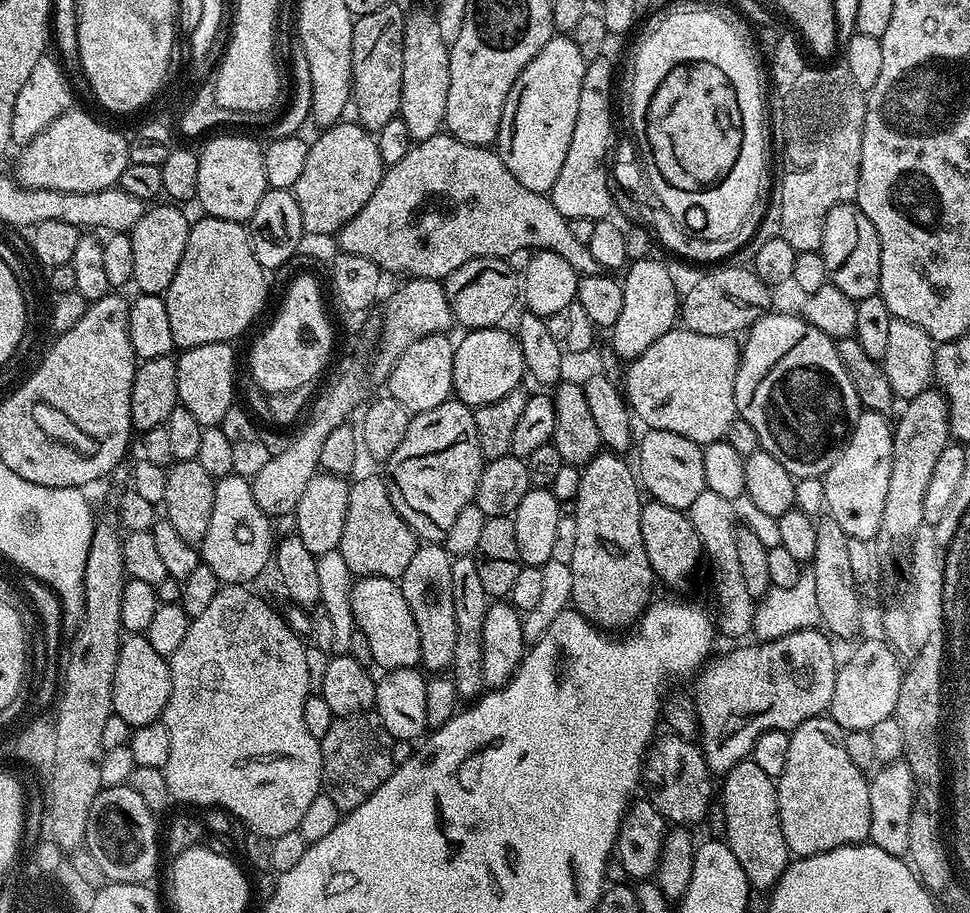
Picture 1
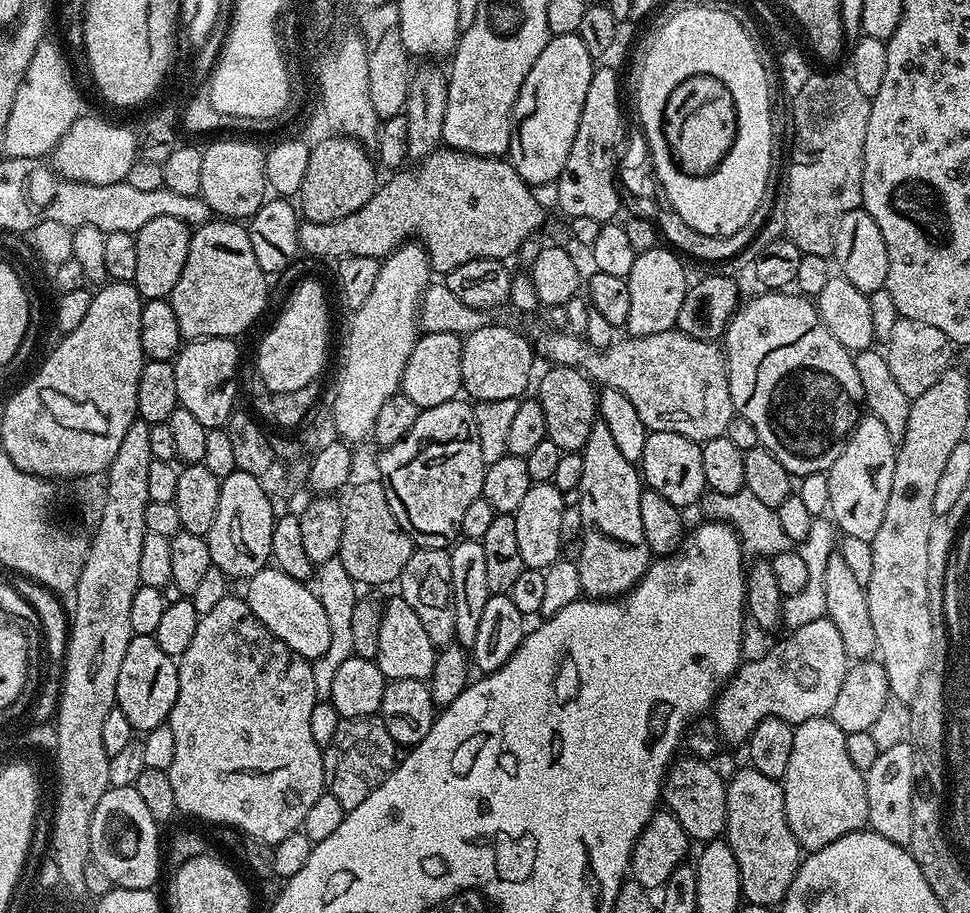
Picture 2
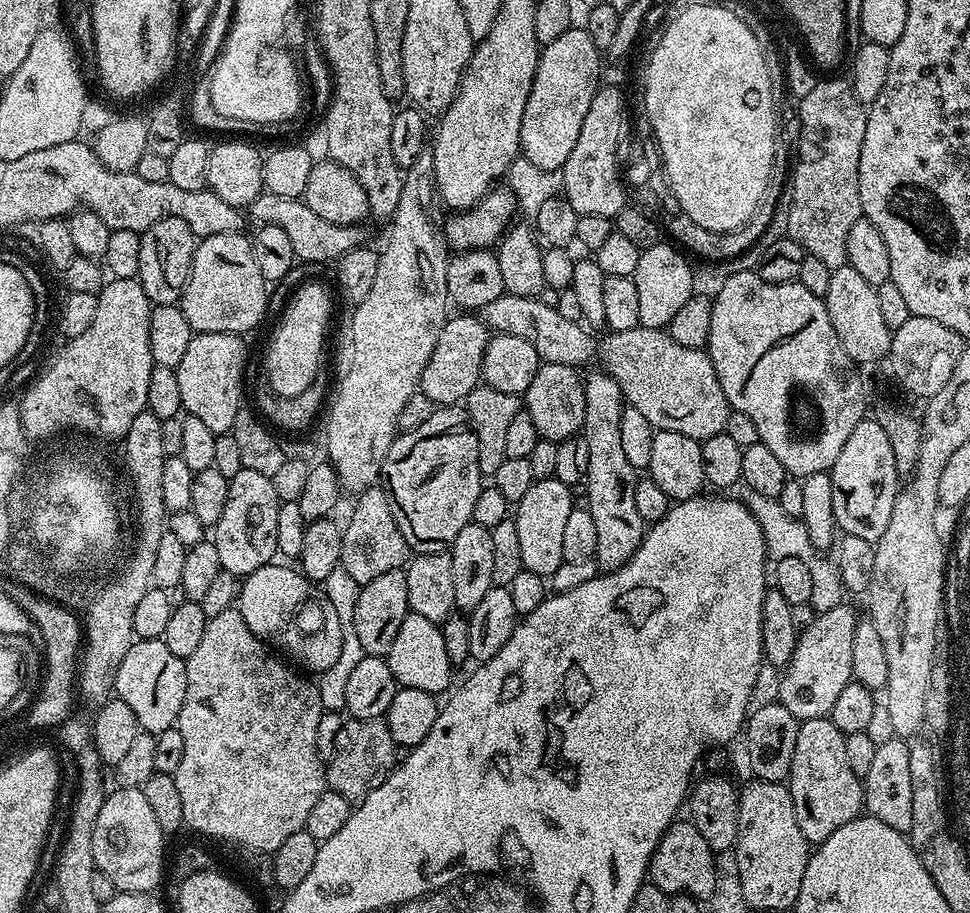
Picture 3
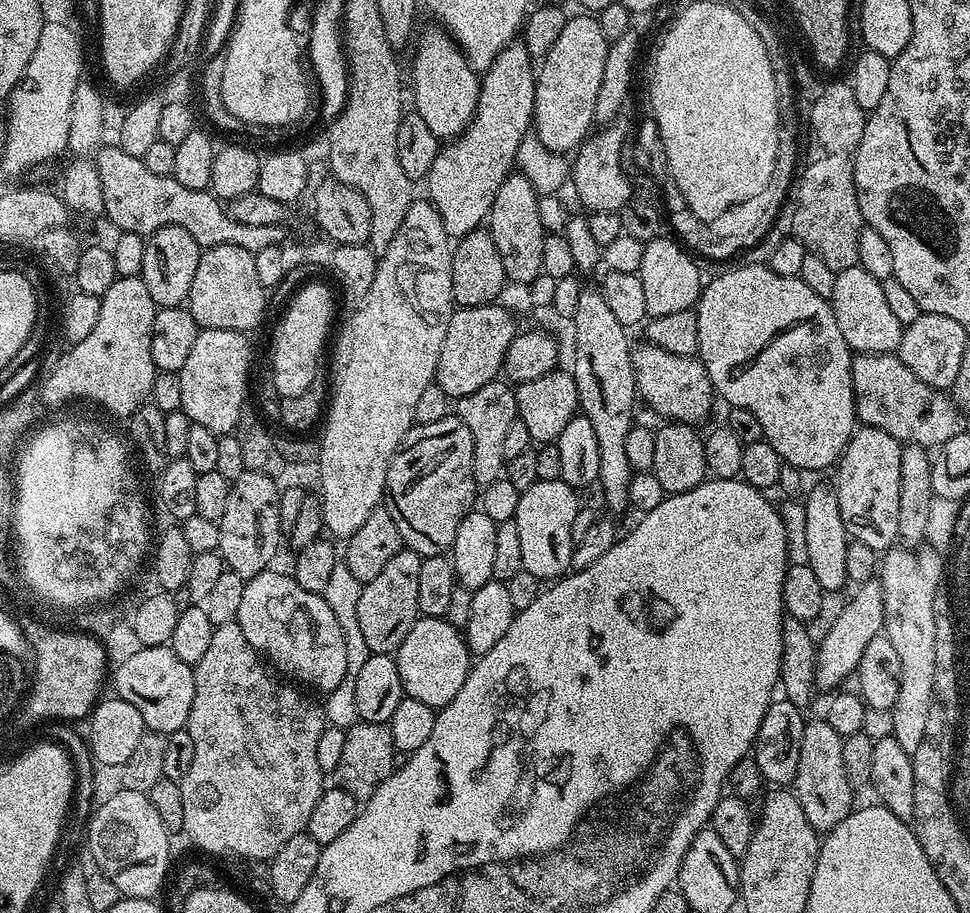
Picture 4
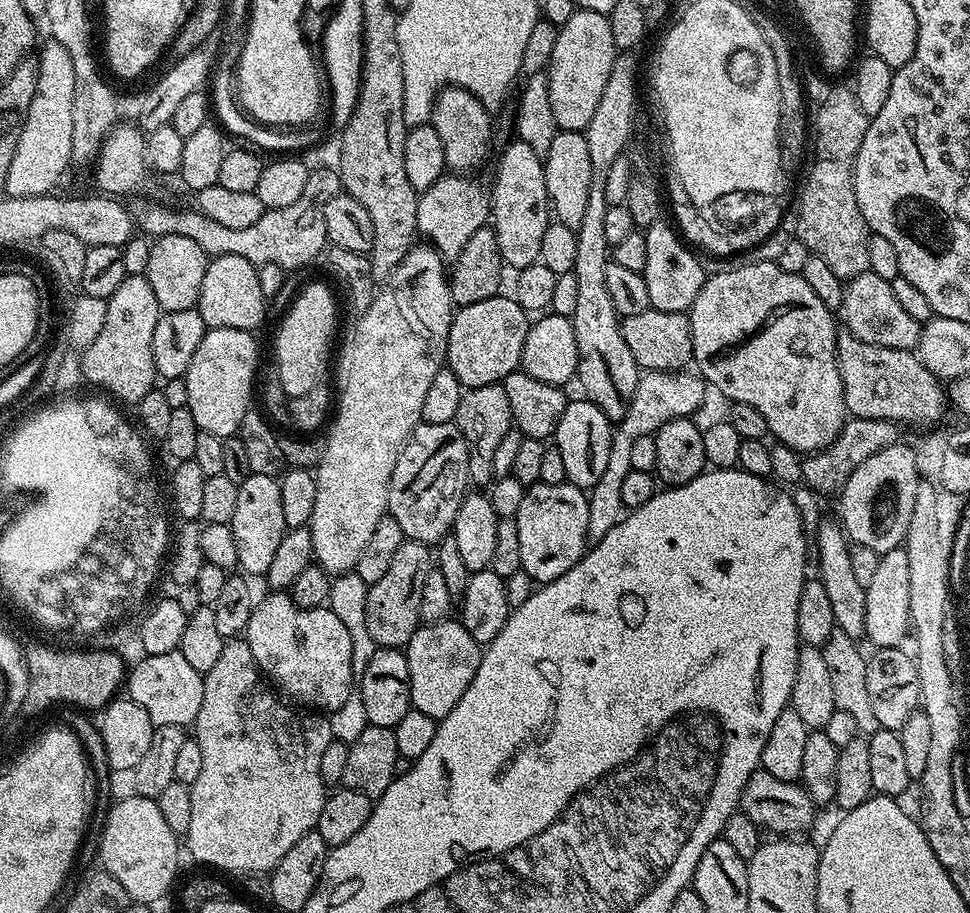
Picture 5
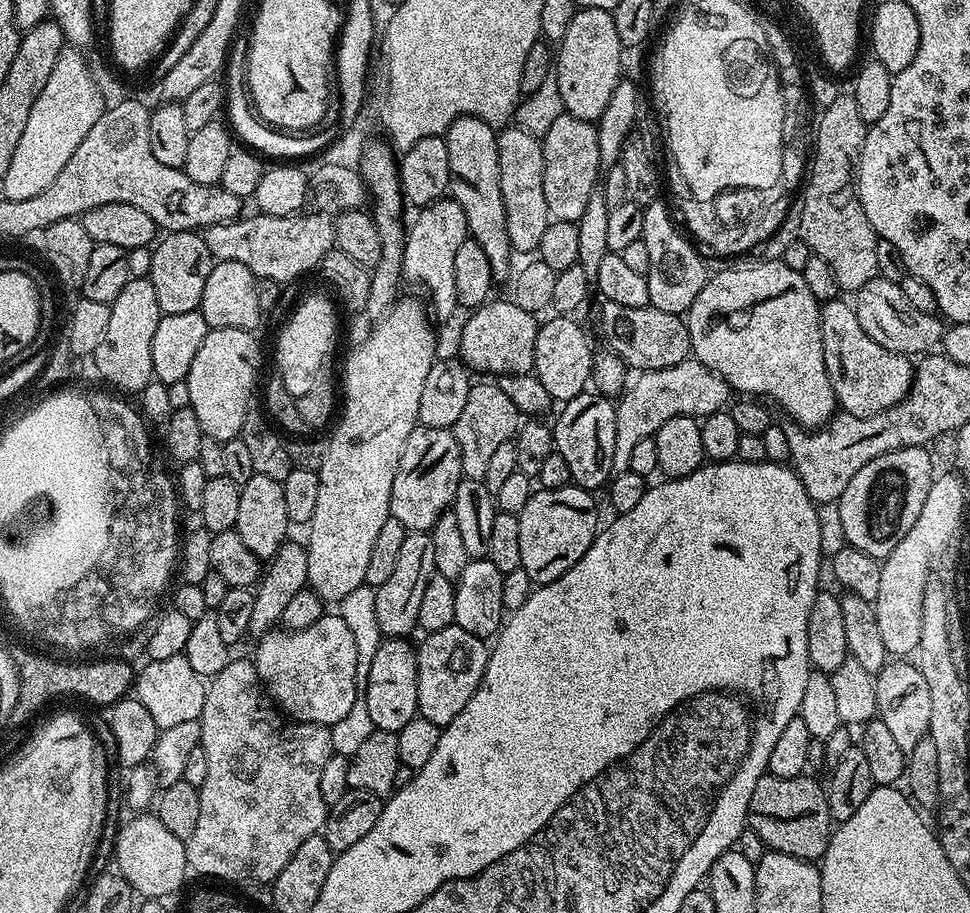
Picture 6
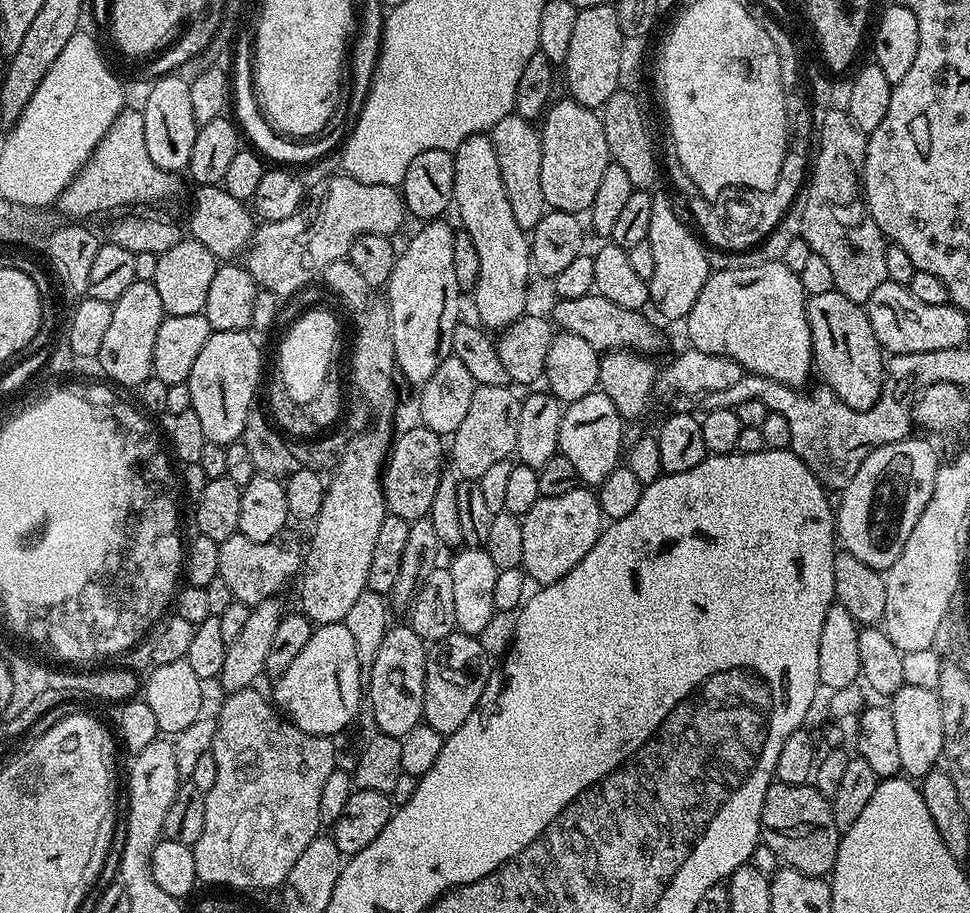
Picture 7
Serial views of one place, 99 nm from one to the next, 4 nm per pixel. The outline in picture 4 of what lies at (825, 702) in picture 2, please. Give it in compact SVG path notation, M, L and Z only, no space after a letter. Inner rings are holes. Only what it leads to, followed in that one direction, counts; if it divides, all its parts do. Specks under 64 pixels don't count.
M873 578L859 585L856 593L848 600L848 605L836 616L836 621L828 628L824 636L824 644L819 645L816 654L816 679L815 687L832 688L836 690L849 675L855 673L860 664L862 650L866 650L870 640L881 635L884 630L884 591L880 589L879 579Z

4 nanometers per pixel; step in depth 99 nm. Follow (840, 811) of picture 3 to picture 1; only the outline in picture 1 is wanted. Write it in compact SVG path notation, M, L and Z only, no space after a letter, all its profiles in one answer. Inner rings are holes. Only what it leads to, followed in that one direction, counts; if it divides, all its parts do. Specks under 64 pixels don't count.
M828 714L806 718L806 722L799 724L790 733L790 754L786 757L786 770L782 770L782 774L776 780L776 793L778 794L778 814L782 822L782 834L786 838L786 846L793 857L816 856L819 852L829 852L835 848L844 848L848 844L863 844L868 840L868 835L870 834L869 777L866 775L865 769L854 766L854 762L850 762L850 758L846 754L844 733L844 729L840 728L838 722L834 722L831 715Z

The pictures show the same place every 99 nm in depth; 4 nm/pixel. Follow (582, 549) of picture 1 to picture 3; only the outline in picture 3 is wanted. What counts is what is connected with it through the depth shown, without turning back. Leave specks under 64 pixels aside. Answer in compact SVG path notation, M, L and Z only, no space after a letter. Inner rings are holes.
M603 370L587 373L584 376L586 390L586 418L582 435L590 449L588 467L588 502L586 509L594 518L597 530L597 548L595 561L601 569L621 568L635 554L644 540L646 522L634 506L634 486L638 479L638 470L630 466L622 446L621 426L622 410L626 406L624 394L618 382Z

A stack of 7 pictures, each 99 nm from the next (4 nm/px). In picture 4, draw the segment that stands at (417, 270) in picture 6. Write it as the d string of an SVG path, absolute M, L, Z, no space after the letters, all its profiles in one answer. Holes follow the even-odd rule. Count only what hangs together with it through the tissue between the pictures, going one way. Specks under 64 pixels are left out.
M522 42L507 44L498 54L498 58L494 58L494 62L483 73L478 106L470 126L461 136L445 143L438 158L434 158L434 166L430 166L430 174L426 178L426 185L428 184L426 196L436 207L438 214L442 214L442 226L446 226L449 236L453 238L465 236L487 221L494 206L494 194L498 194L498 186L502 186L502 182L513 171L518 146L533 127L536 74L534 57L528 53L526 46Z

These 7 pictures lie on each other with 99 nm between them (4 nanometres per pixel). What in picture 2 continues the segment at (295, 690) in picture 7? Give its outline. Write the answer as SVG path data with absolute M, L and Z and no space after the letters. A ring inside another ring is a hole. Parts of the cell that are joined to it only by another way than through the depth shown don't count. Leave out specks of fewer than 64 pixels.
M275 566L263 568L247 581L246 599L250 610L290 650L294 650L303 660L317 660L326 650L330 650L330 618L322 606L319 595L305 581L290 578L290 574L280 571Z

